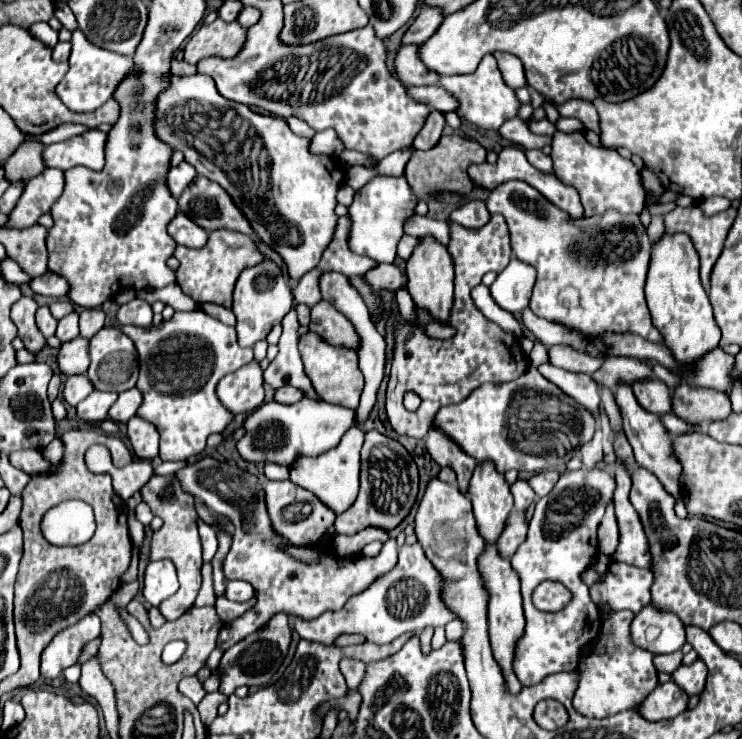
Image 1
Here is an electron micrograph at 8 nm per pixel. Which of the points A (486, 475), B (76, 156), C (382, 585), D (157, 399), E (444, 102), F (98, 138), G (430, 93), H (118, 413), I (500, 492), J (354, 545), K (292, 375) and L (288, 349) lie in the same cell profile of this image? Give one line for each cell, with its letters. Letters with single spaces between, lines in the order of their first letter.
A I
B F
C
D
E G
H
J
K L

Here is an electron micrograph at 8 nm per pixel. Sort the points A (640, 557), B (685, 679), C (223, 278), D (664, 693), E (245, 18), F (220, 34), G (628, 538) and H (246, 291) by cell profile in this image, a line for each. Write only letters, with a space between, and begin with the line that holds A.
A G
B
C
D
E
F
H

